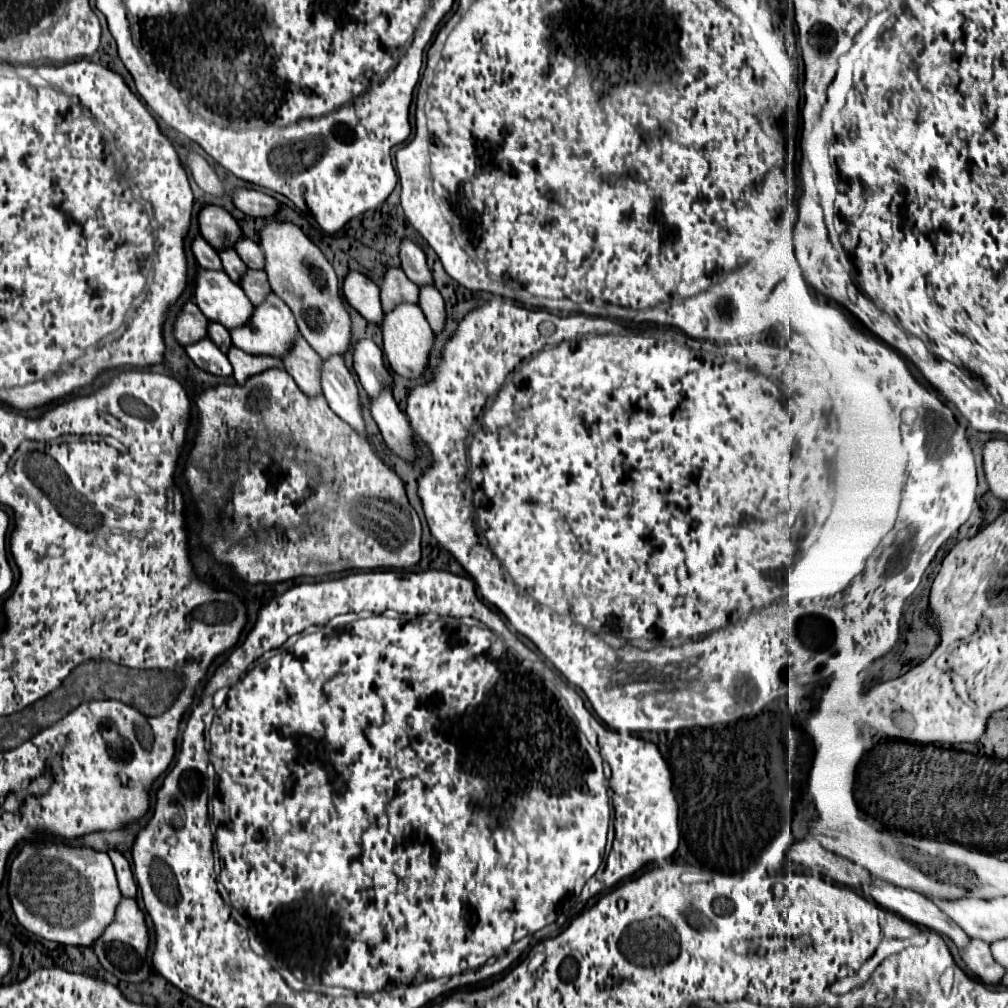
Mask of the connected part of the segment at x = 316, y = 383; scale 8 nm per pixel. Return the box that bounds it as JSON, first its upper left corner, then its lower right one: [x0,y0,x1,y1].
[282,336,322,396]

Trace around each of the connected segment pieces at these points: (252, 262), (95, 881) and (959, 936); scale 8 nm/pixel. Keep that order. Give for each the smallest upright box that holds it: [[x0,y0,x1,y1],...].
[[236,238,264,270],[8,842,120,946],[864,880,970,948]]

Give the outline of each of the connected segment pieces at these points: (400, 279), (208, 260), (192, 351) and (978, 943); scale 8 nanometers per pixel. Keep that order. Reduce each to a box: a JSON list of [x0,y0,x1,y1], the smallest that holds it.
[[382,268,420,312],[192,236,224,270],[186,338,232,378],[960,940,1004,986]]

